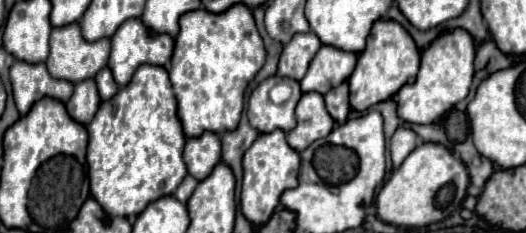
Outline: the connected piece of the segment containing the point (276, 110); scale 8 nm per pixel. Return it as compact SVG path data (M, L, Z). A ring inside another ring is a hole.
M270 76L266 78L262 84L258 84L258 88L252 90L250 98L248 98L248 120L250 126L256 128L258 132L266 132L264 128L268 128L268 132L276 130L276 128L294 128L296 124L296 116L294 116L294 108L298 104L302 96L300 84L296 80L290 78L280 78L280 76ZM278 82L286 82L292 86L292 96L288 102L284 104L272 104L268 98L268 92L274 84Z

